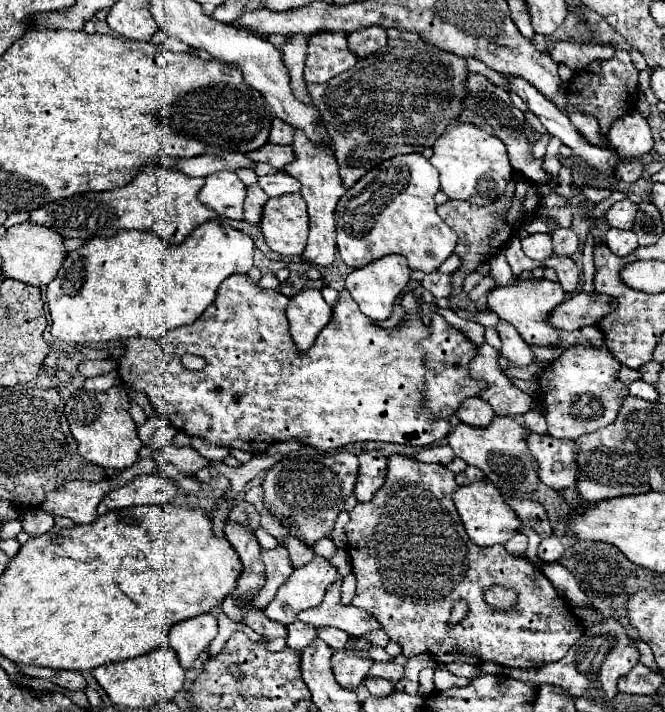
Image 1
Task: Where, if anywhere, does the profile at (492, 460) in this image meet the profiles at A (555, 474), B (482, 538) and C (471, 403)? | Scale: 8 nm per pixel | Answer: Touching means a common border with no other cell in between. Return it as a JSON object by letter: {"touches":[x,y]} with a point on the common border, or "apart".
{"A":{"touches":[533,457]},"B":{"touches":[496,488]},"C":{"touches":[476,426]}}

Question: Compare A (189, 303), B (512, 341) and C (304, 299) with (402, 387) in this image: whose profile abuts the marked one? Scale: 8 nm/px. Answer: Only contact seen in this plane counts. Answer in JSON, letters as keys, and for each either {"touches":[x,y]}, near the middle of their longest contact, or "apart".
{"A":{"touches":[216,296]},"B":"apart","C":{"touches":[291,335]}}

